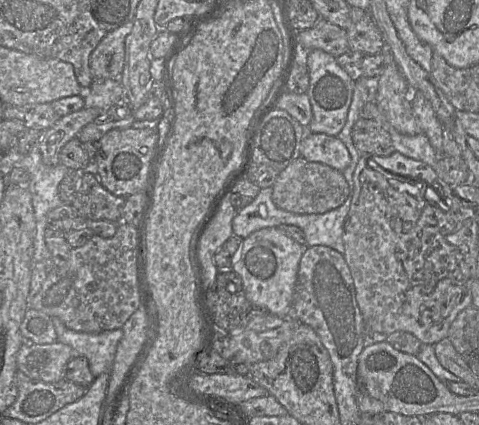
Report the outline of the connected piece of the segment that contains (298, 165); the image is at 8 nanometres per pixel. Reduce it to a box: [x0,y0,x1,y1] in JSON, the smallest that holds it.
[272,156,349,214]

